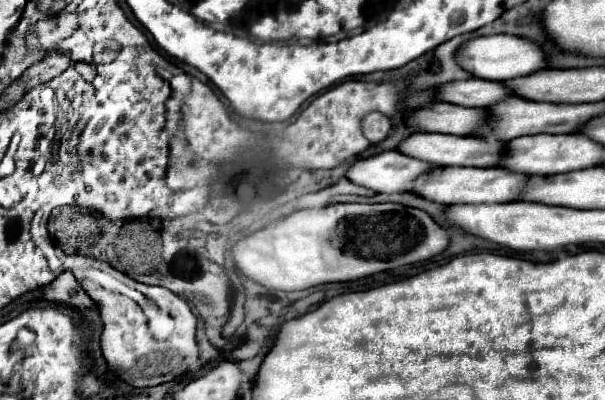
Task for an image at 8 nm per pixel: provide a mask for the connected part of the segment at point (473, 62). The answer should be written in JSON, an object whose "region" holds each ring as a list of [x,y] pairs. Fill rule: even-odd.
{"region":[[[497,34],[497,36],[479,36],[463,42],[459,50],[455,52],[457,64],[473,76],[473,72],[491,72],[481,76],[481,80],[493,80],[493,82],[503,82],[511,80],[507,74],[531,74],[547,66],[543,52],[529,40],[517,38],[517,36],[507,36],[507,34]]]}

